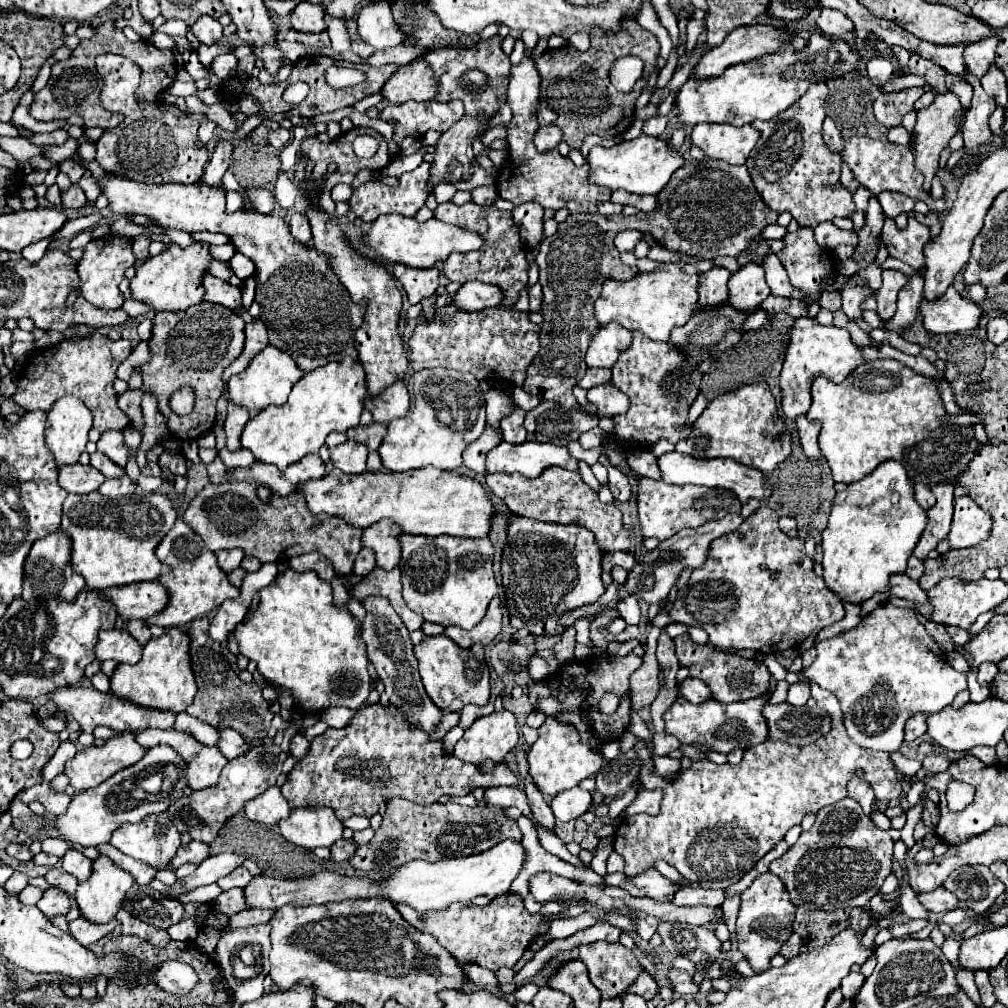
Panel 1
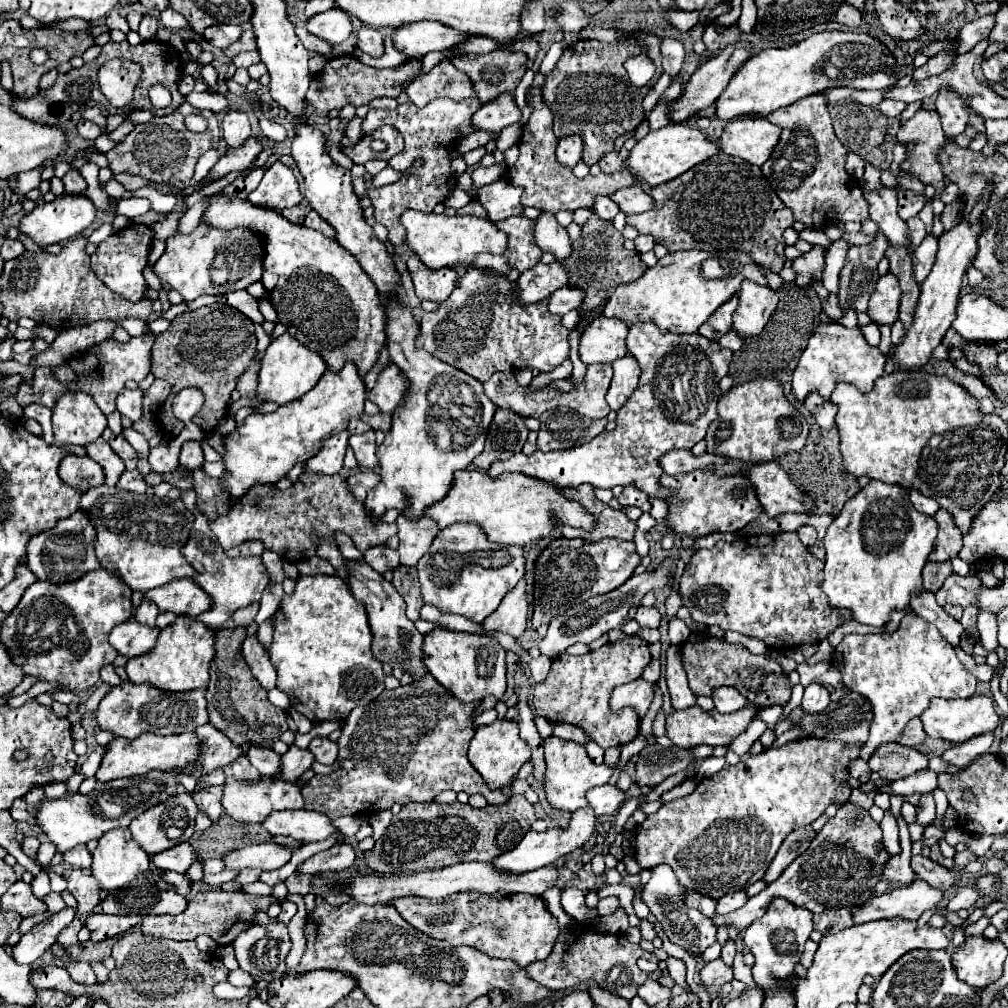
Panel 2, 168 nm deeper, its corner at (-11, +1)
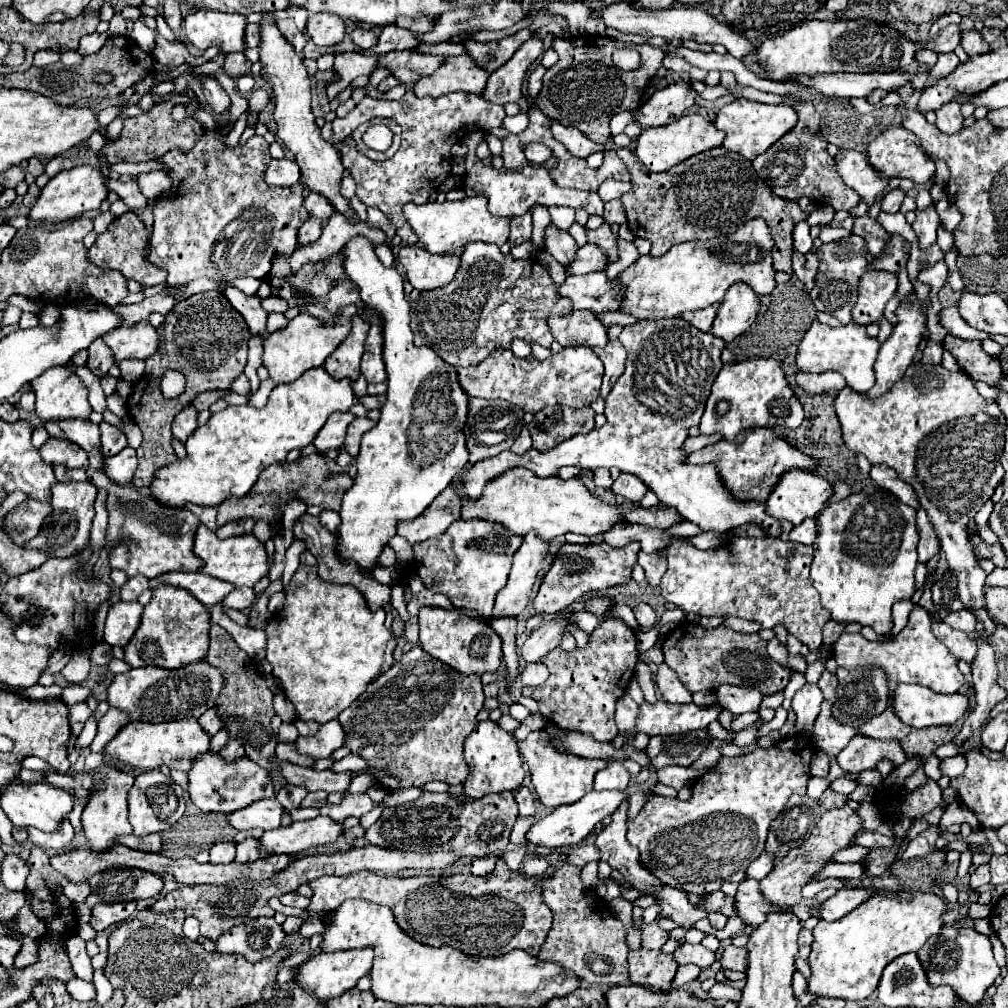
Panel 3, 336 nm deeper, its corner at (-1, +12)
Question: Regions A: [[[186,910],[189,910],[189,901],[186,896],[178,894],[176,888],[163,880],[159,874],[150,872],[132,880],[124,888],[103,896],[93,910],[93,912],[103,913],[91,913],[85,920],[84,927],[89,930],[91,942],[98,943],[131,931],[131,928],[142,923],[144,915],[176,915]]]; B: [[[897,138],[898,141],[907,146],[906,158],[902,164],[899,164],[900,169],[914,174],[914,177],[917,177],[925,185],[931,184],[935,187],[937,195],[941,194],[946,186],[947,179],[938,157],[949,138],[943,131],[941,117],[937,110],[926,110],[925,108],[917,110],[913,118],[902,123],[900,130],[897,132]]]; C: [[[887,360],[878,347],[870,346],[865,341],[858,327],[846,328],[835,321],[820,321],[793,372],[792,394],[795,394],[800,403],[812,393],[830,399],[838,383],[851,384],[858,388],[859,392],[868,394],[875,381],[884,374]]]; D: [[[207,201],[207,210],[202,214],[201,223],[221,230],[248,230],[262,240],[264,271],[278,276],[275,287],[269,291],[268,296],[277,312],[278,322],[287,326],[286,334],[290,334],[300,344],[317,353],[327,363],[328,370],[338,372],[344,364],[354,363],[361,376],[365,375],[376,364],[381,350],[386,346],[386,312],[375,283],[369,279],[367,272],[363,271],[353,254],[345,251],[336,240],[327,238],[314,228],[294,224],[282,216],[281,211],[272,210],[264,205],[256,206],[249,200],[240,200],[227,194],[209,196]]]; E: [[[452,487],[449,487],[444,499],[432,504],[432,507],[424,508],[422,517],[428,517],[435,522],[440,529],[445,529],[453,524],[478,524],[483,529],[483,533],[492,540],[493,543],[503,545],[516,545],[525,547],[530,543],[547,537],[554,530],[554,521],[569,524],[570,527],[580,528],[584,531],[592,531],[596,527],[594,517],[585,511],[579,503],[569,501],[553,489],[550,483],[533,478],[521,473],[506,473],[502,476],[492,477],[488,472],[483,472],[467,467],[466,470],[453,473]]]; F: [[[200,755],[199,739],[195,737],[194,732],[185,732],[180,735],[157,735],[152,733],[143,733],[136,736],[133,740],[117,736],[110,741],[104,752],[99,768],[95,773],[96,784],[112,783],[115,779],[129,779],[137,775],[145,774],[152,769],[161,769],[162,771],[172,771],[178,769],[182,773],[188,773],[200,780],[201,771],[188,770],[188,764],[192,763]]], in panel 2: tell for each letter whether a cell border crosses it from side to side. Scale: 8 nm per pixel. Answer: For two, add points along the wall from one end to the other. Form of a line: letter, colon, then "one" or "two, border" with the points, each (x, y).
A: two, border (102, 914), (138, 914), (141, 917)
B: one
C: one
D: one
E: one
F: one

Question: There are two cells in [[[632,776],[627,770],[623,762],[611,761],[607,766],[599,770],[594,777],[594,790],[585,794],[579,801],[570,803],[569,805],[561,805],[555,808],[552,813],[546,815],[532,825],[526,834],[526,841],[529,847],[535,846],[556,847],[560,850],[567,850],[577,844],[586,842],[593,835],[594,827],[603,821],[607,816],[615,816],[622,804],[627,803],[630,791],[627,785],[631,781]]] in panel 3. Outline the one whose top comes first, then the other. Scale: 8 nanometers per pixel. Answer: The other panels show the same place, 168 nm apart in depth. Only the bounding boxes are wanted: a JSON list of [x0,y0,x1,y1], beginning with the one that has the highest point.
[[594,760,632,790],[526,790,629,850]]

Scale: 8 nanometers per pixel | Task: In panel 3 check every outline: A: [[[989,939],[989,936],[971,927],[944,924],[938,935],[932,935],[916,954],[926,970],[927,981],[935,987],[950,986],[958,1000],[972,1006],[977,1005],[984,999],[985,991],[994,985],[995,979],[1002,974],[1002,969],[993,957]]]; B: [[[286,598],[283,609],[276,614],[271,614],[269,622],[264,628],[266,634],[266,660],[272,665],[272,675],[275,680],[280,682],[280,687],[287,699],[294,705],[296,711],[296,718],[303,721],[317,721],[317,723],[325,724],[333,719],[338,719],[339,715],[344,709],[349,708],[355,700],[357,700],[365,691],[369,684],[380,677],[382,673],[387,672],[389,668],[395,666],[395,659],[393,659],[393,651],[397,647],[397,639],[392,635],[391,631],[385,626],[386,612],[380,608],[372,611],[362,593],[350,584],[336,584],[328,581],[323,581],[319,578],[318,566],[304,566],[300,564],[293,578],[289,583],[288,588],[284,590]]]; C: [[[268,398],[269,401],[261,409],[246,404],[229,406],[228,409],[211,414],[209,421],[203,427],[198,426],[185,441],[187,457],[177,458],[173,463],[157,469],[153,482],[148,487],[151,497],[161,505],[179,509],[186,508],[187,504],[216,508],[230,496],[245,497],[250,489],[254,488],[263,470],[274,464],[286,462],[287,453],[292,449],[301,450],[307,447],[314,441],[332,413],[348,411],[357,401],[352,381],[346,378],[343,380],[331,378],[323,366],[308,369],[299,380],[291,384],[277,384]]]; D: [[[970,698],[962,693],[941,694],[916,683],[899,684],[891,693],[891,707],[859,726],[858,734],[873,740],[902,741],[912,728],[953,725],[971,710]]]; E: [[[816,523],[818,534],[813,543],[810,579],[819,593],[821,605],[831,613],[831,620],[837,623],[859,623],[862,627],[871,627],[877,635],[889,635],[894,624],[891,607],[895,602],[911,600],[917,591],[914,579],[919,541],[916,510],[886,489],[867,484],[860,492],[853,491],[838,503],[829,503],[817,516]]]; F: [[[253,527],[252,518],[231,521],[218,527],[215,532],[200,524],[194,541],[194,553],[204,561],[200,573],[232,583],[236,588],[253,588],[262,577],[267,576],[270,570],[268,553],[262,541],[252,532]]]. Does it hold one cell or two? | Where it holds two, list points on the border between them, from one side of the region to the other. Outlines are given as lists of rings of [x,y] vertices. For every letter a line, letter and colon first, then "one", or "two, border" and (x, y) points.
A: one
B: one
C: one
D: two, border (891, 707), (904, 724), (912, 727)
E: one
F: two, border (215, 532), (219, 538), (252, 532)

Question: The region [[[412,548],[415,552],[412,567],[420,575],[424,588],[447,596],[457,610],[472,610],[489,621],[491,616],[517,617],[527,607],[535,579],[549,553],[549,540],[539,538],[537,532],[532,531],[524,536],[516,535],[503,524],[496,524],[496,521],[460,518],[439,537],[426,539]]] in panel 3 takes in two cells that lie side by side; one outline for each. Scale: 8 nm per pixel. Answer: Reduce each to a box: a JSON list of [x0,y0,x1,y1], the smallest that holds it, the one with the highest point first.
[[412,518,524,621],[492,532,549,617]]

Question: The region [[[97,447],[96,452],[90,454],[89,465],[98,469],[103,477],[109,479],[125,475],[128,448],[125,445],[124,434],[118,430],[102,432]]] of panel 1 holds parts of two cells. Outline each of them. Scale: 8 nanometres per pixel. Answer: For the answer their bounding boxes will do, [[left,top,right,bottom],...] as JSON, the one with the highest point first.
[[97,430,128,467],[89,450,125,479]]

